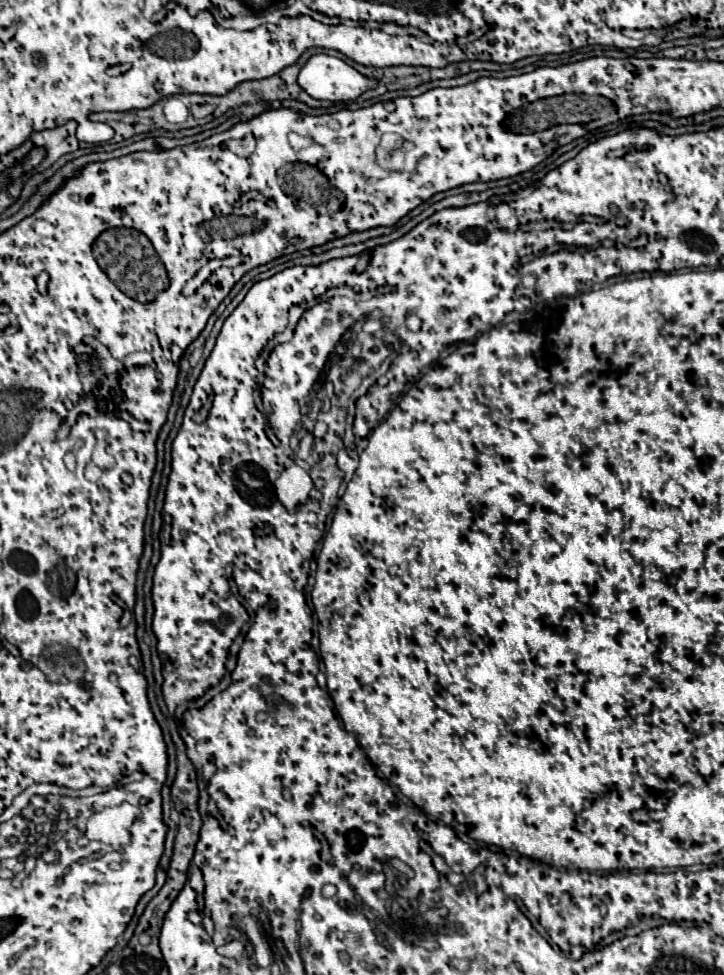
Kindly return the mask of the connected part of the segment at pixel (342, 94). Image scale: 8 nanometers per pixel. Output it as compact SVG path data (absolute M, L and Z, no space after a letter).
M314 54L300 70L298 84L316 100L348 102L376 88L378 80L360 74L340 58Z

